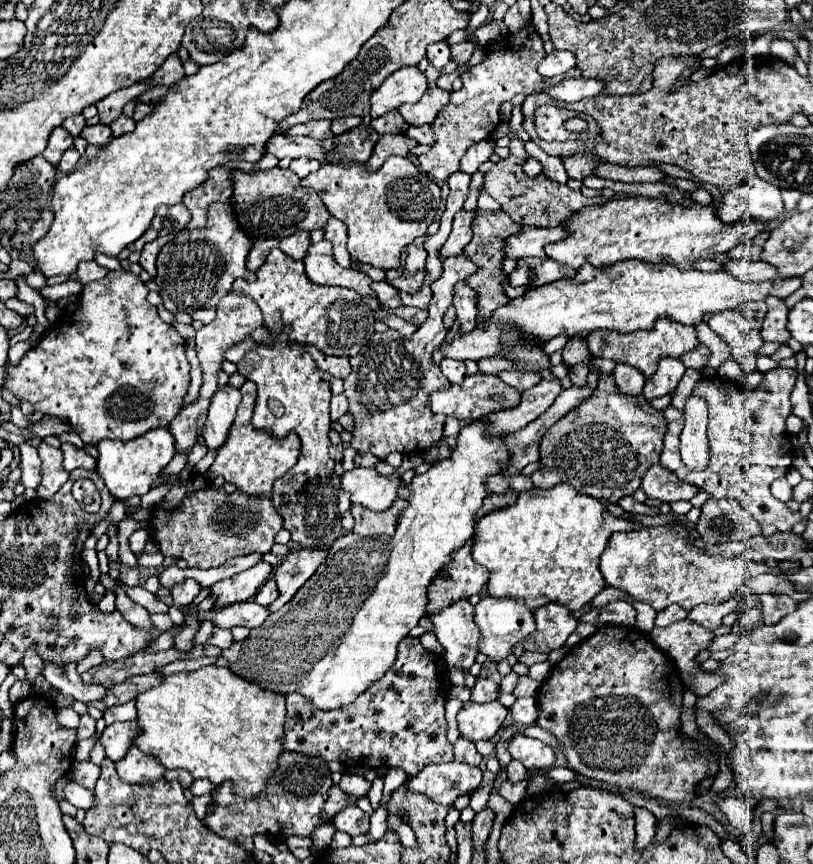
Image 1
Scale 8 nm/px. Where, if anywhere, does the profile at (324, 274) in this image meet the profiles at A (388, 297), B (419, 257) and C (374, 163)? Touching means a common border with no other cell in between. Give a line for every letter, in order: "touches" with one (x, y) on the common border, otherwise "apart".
A: touches (372, 289)
B: apart
C: apart

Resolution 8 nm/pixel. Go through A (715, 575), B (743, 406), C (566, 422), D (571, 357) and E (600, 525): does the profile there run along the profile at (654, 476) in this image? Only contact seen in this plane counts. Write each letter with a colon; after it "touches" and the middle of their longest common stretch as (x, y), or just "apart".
A: apart
B: touches (678, 476)
C: touches (646, 473)
D: apart
E: apart

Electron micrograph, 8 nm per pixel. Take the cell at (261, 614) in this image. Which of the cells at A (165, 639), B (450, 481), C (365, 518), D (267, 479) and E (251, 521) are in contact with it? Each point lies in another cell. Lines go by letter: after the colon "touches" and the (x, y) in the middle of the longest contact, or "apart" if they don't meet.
A: apart
B: touches (261, 624)
C: apart
D: apart
E: apart

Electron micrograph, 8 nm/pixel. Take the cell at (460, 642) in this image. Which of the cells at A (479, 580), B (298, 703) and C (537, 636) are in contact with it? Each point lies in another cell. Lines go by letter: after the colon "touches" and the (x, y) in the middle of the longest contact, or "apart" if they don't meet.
A: touches (448, 606)
B: touches (444, 661)
C: apart

